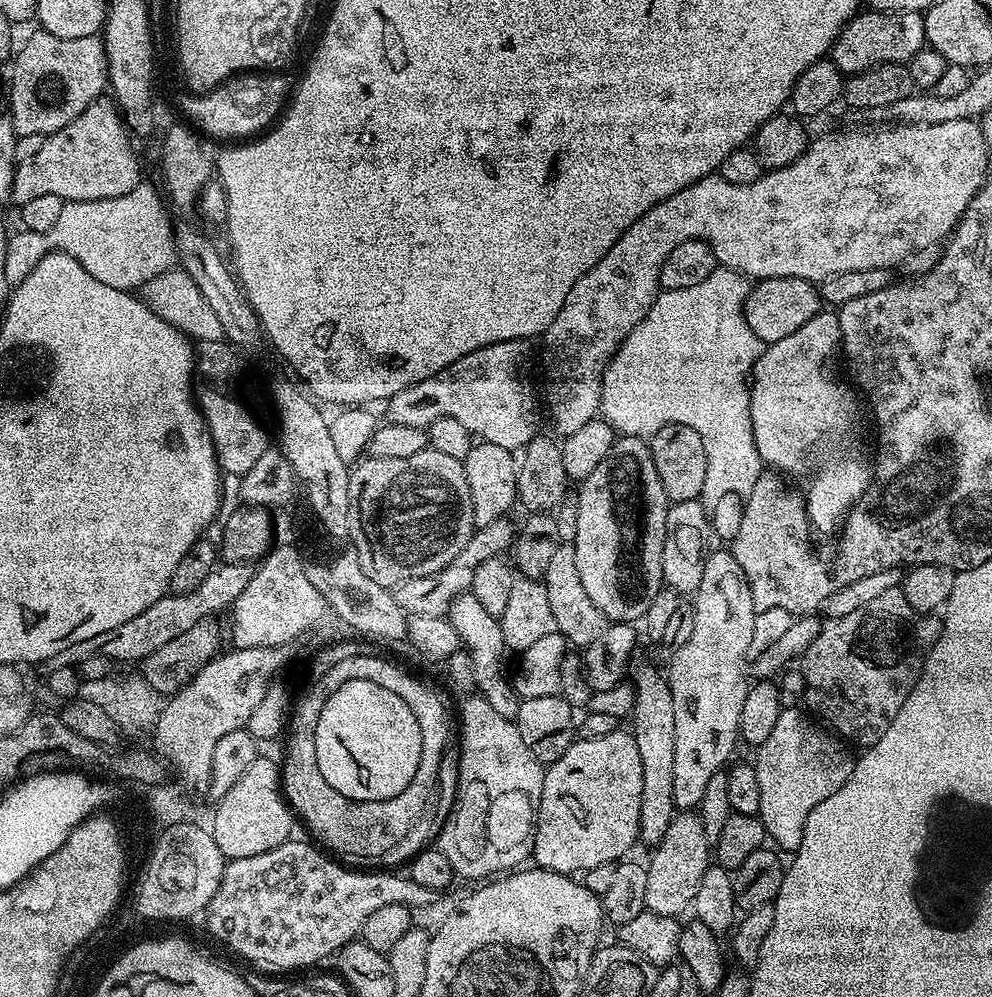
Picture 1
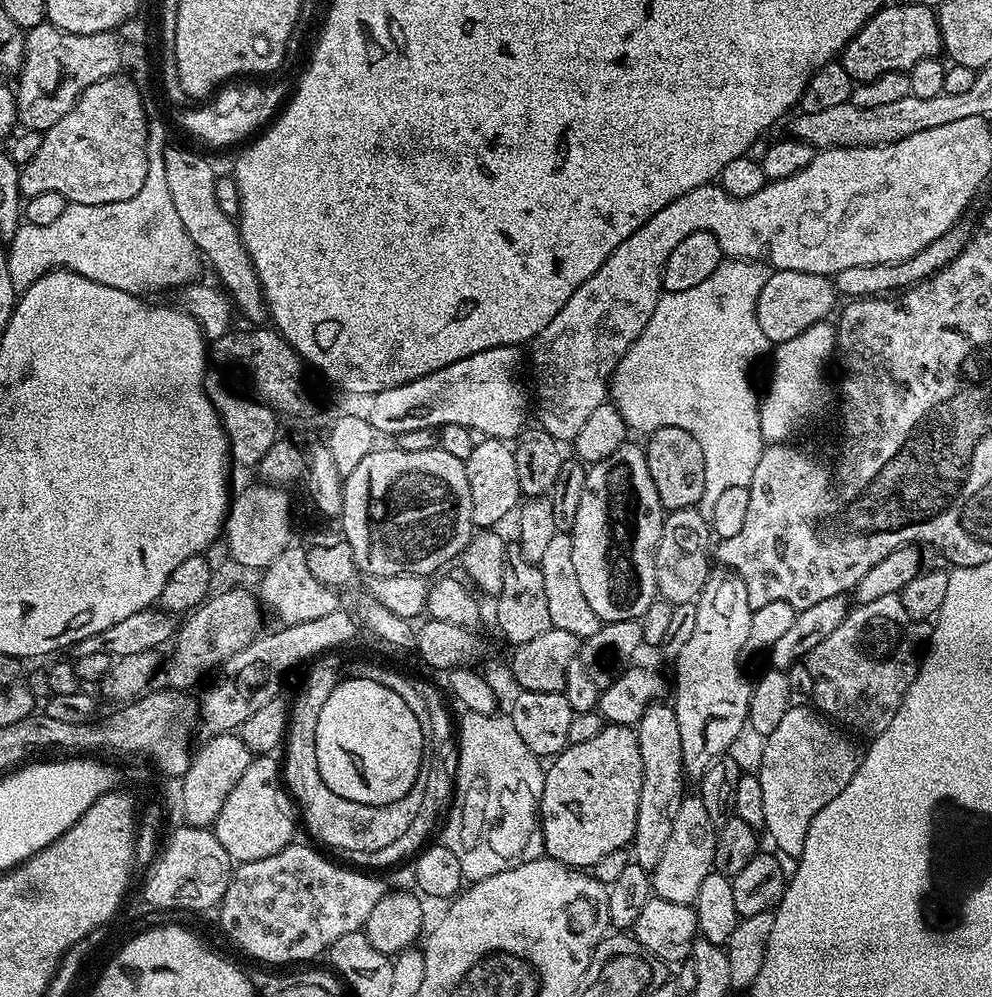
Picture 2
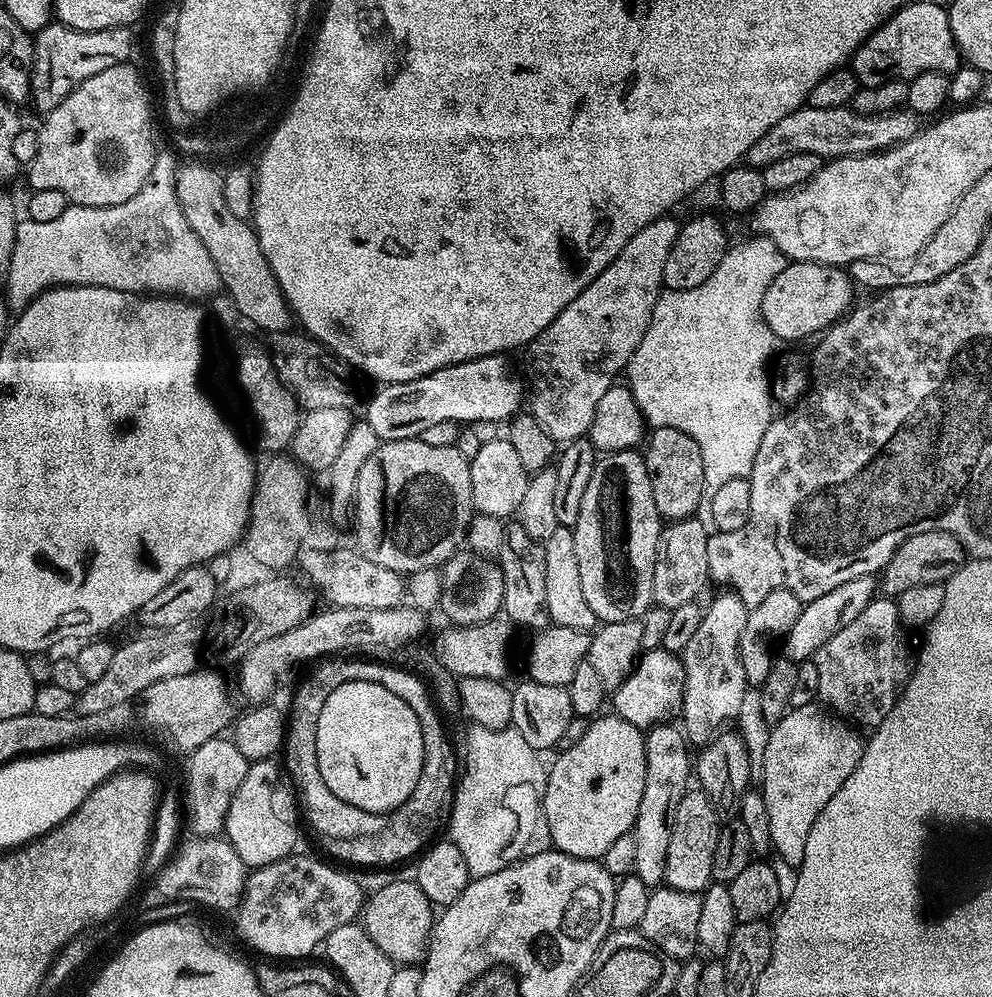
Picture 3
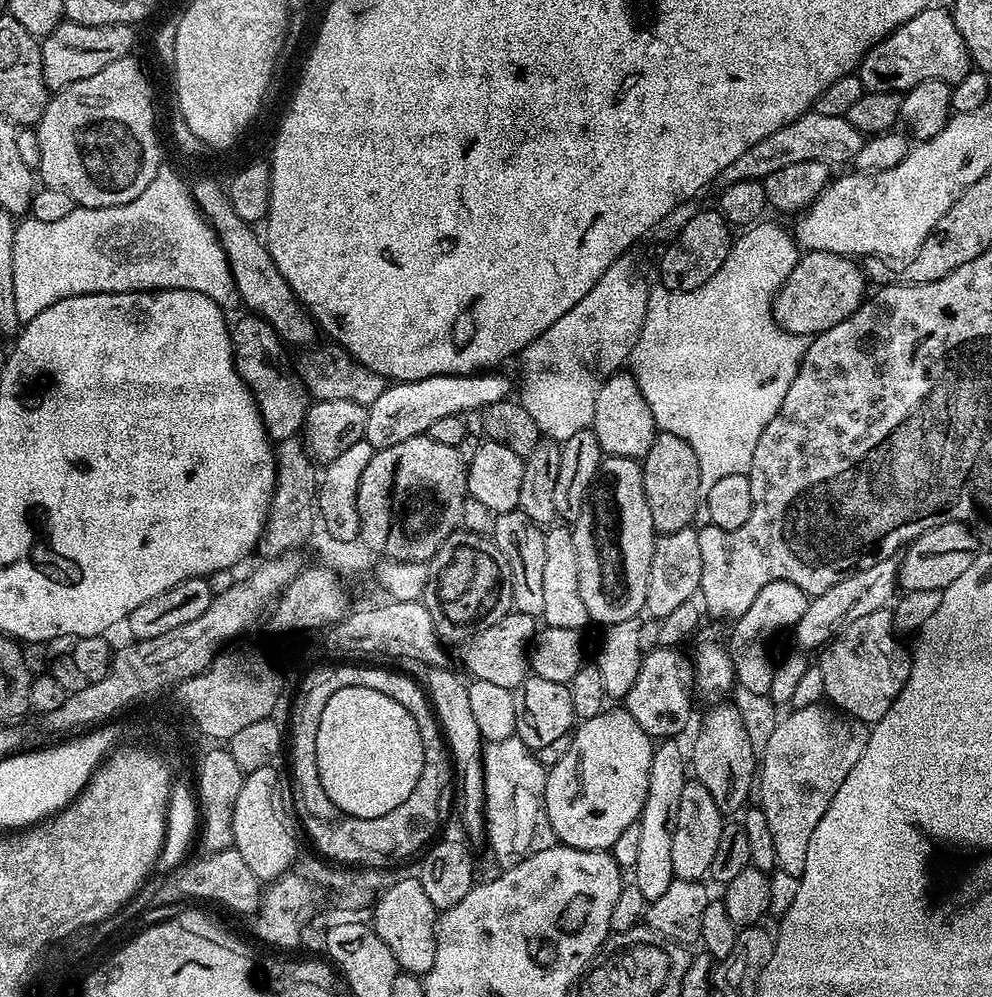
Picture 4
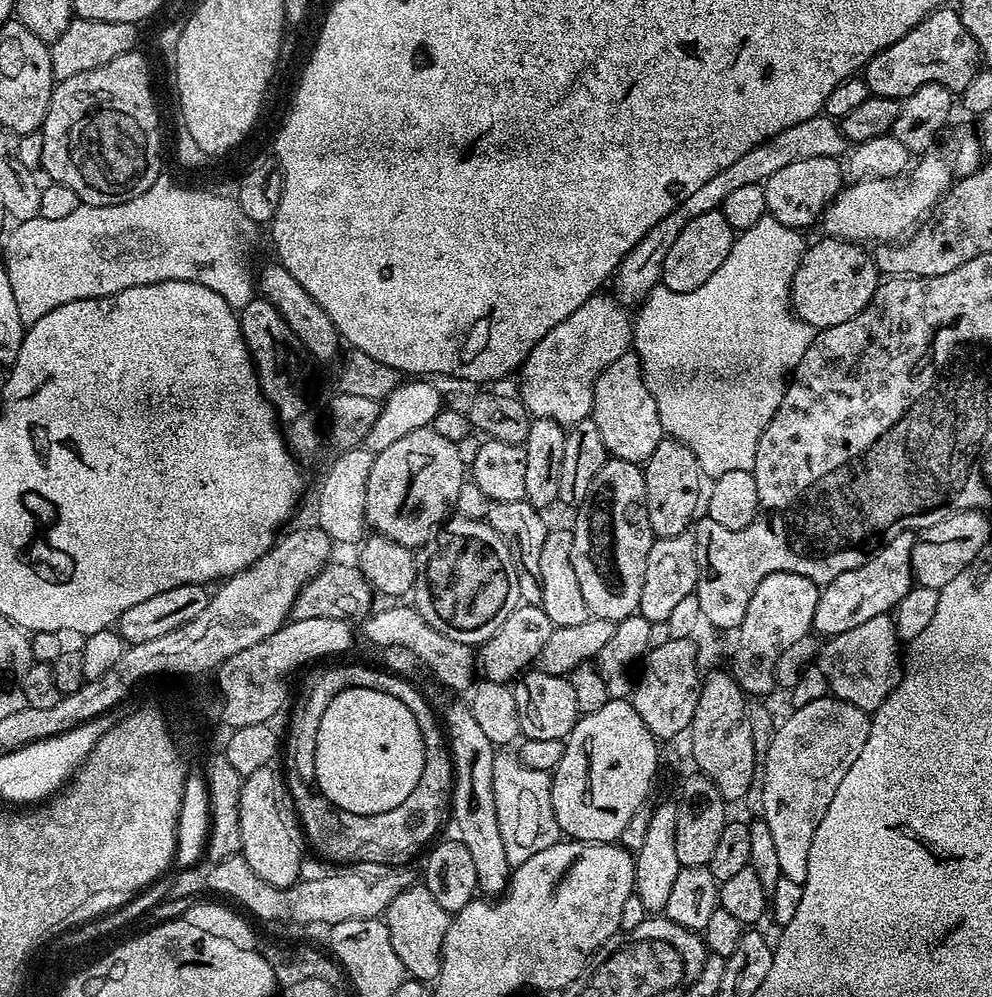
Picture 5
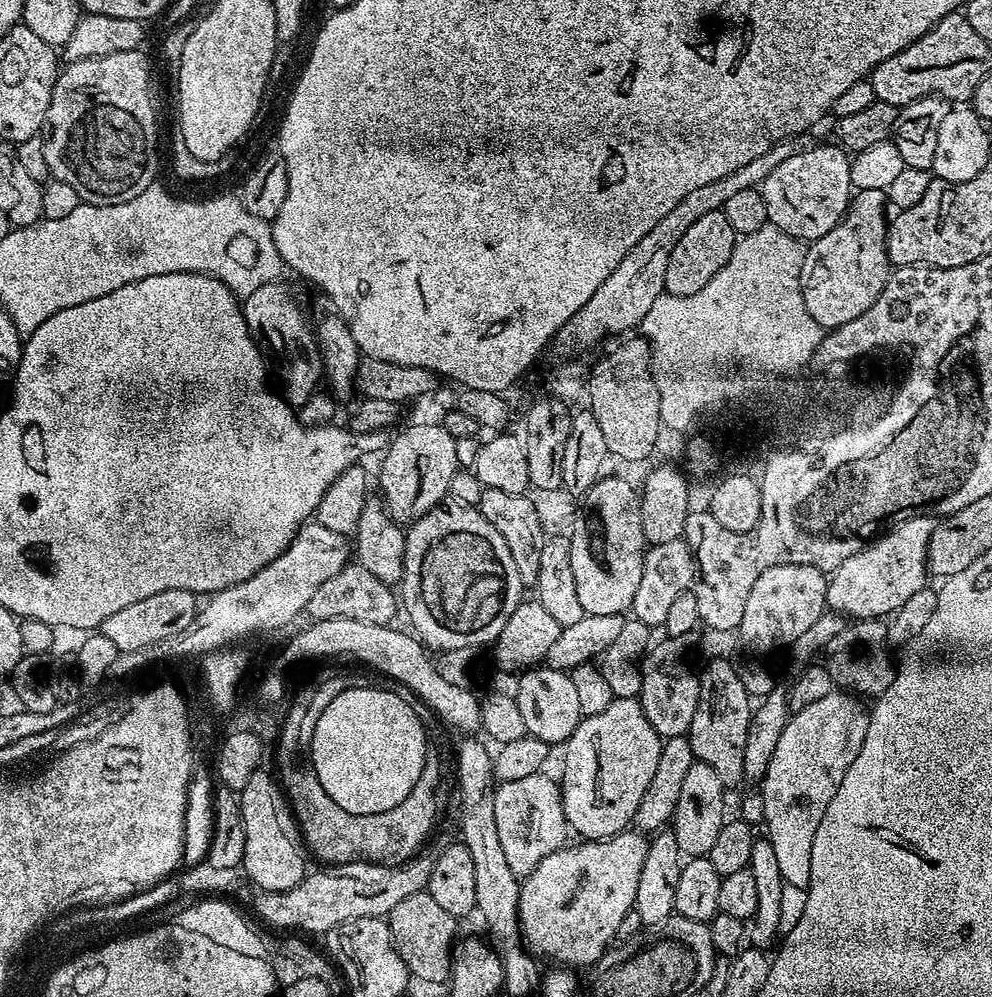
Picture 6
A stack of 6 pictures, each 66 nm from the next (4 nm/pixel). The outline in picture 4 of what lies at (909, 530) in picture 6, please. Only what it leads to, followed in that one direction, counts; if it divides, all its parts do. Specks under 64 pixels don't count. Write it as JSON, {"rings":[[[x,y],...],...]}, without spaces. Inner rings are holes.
{"rings":[[[895,559],[879,560],[866,570],[850,574],[838,582],[838,586],[830,586],[830,590],[822,595],[811,597],[806,614],[802,614],[794,629],[795,647],[800,650],[823,649],[847,624],[858,622],[858,618],[866,618],[866,614],[874,614],[874,610],[885,607],[889,603],[887,600],[891,601],[898,592],[897,567]]]}

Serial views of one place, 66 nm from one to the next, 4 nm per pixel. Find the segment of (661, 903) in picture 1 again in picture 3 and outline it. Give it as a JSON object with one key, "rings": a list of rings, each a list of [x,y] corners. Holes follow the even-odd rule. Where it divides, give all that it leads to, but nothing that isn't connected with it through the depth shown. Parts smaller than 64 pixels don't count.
{"rings":[[[690,790],[678,802],[678,814],[674,814],[674,830],[670,834],[670,850],[666,850],[666,874],[664,884],[674,890],[703,893],[712,880],[714,846],[722,817],[710,798],[699,790]]]}

